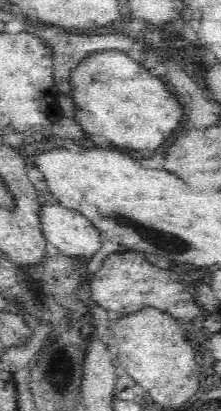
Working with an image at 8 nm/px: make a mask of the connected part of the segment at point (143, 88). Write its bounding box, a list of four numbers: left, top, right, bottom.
[70,49,187,149]

